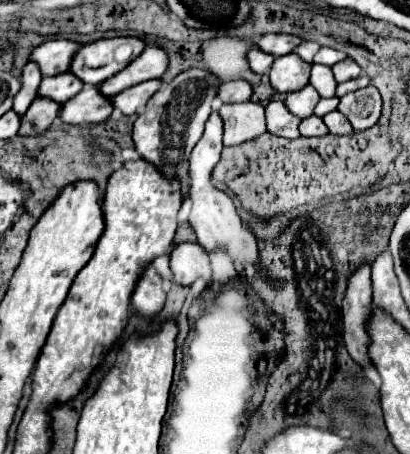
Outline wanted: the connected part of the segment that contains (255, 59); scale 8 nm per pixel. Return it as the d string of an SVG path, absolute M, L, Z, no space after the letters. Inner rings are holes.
M253 47L251 51L249 51L249 63L251 63L251 69L255 71L255 73L269 73L269 69L271 69L271 63L275 61L275 57L273 55L267 55L265 51L259 51L257 47Z

